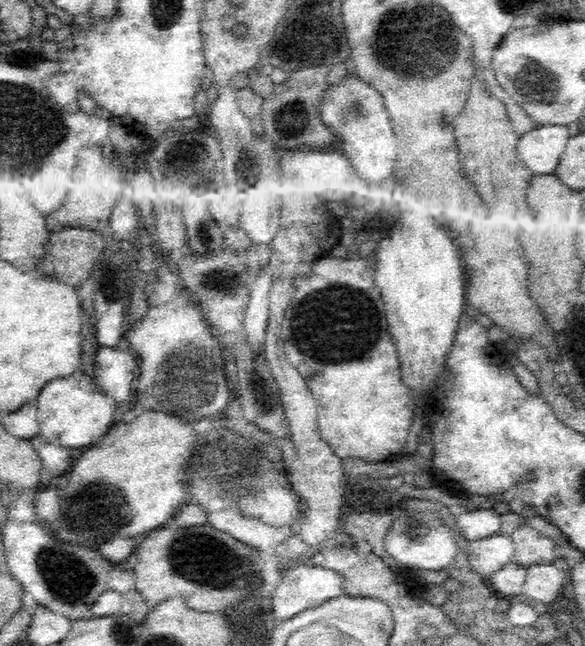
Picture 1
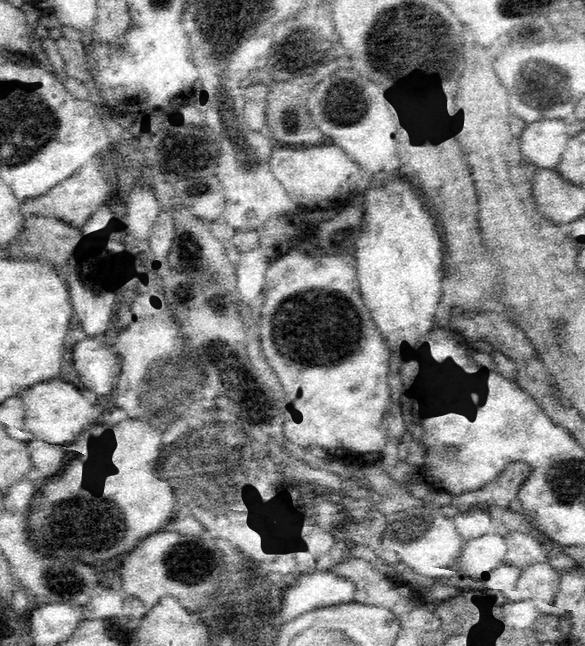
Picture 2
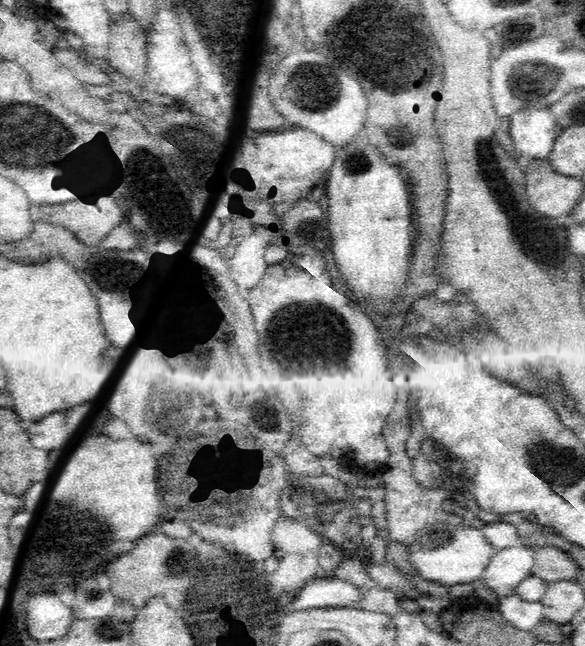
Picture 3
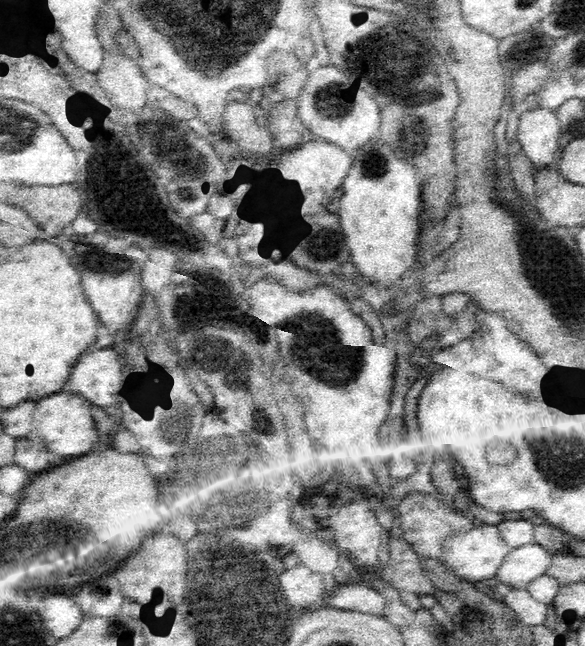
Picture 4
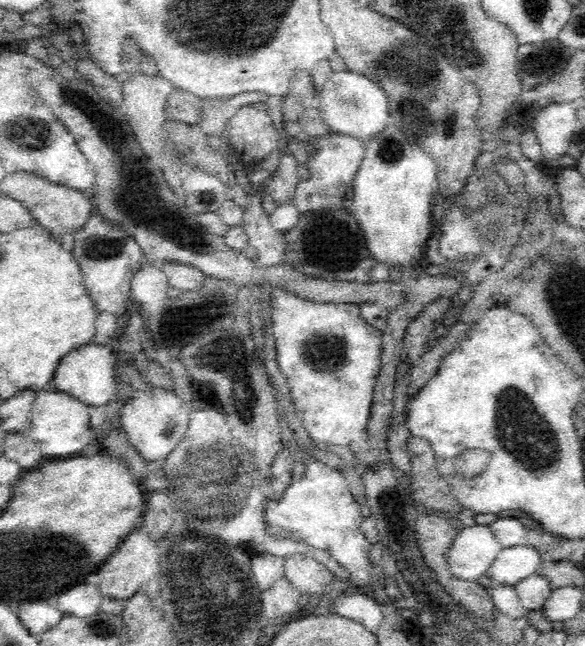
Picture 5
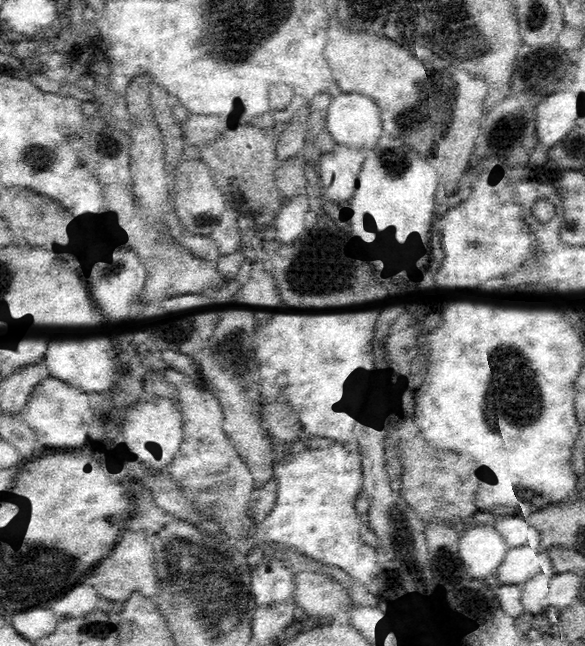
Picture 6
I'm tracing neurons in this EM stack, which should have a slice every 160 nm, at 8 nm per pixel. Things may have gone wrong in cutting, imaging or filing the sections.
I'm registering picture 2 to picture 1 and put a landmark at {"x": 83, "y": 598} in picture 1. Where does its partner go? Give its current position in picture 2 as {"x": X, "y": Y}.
{"x": 84, "y": 600}

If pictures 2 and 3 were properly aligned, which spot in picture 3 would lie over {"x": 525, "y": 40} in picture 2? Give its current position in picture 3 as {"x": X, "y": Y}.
{"x": 509, "y": 32}

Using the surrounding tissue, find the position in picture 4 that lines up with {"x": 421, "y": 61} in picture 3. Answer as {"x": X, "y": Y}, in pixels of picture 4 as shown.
{"x": 434, "y": 73}

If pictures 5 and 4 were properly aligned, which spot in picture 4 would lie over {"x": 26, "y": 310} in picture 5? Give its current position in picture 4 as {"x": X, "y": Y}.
{"x": 32, "y": 315}

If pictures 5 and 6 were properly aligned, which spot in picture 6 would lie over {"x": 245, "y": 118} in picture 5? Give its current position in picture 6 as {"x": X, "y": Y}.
{"x": 247, "y": 136}

